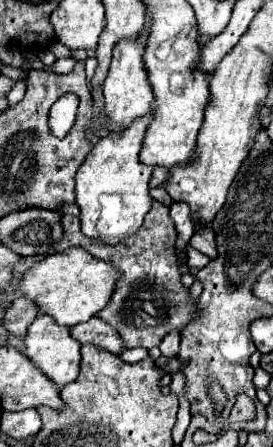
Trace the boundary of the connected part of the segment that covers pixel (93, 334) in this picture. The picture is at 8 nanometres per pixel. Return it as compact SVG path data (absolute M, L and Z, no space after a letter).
M92 317L90 321L86 323L78 323L72 327L72 333L74 337L80 341L80 343L94 343L110 353L122 353L126 347L124 347L124 341L122 337L116 333L116 329L112 325L108 325L104 319L100 317Z

